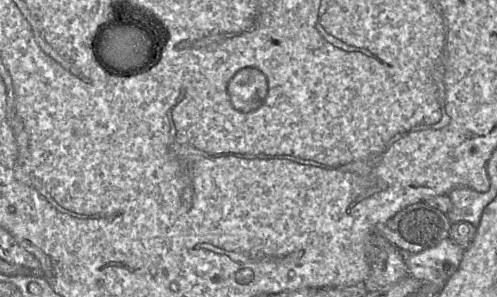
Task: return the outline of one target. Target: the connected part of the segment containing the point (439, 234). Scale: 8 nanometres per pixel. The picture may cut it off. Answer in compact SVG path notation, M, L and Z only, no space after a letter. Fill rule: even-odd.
M423 201L379 223L376 232L404 253L419 253L448 238L451 225L446 213Z

